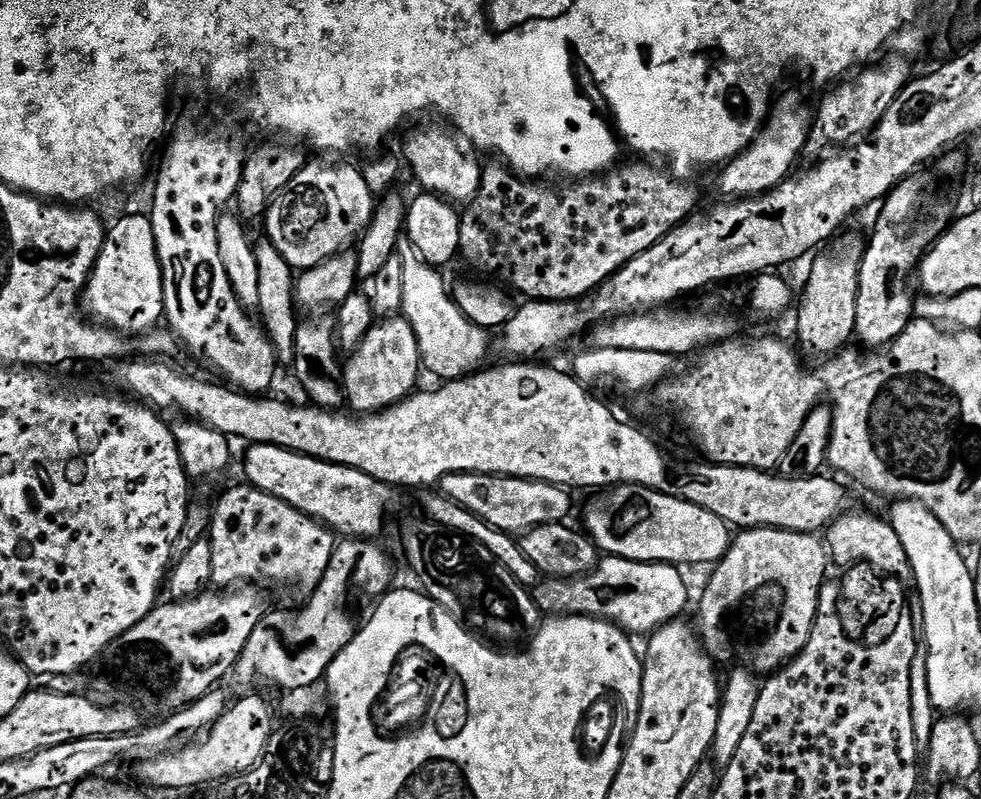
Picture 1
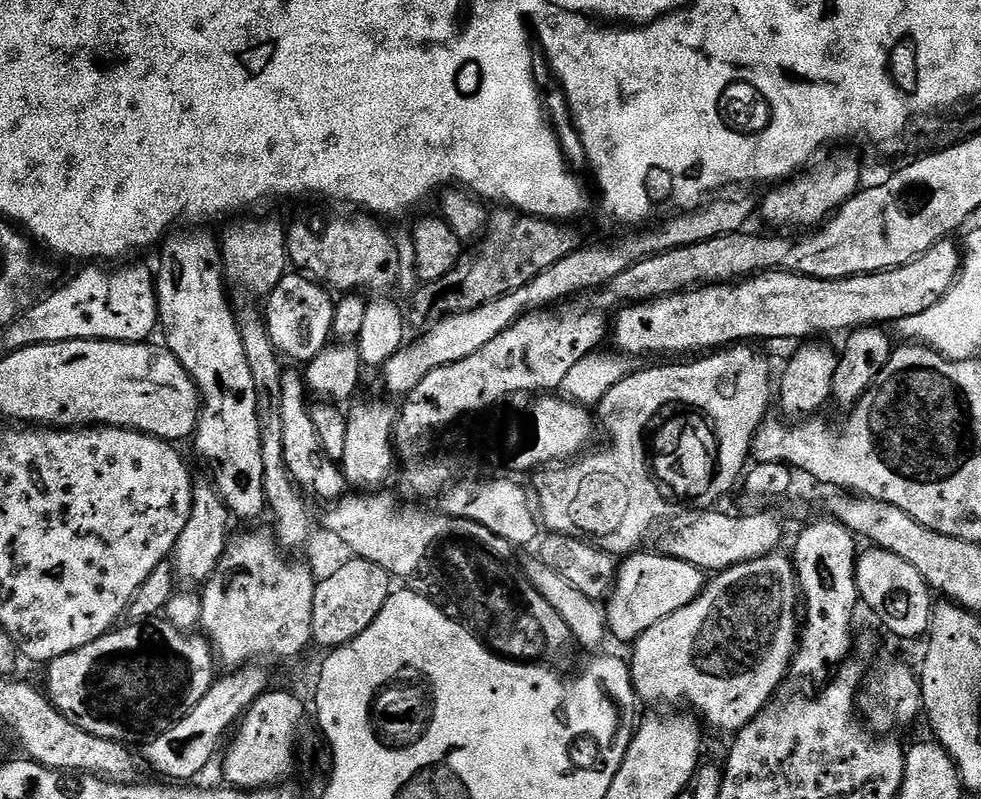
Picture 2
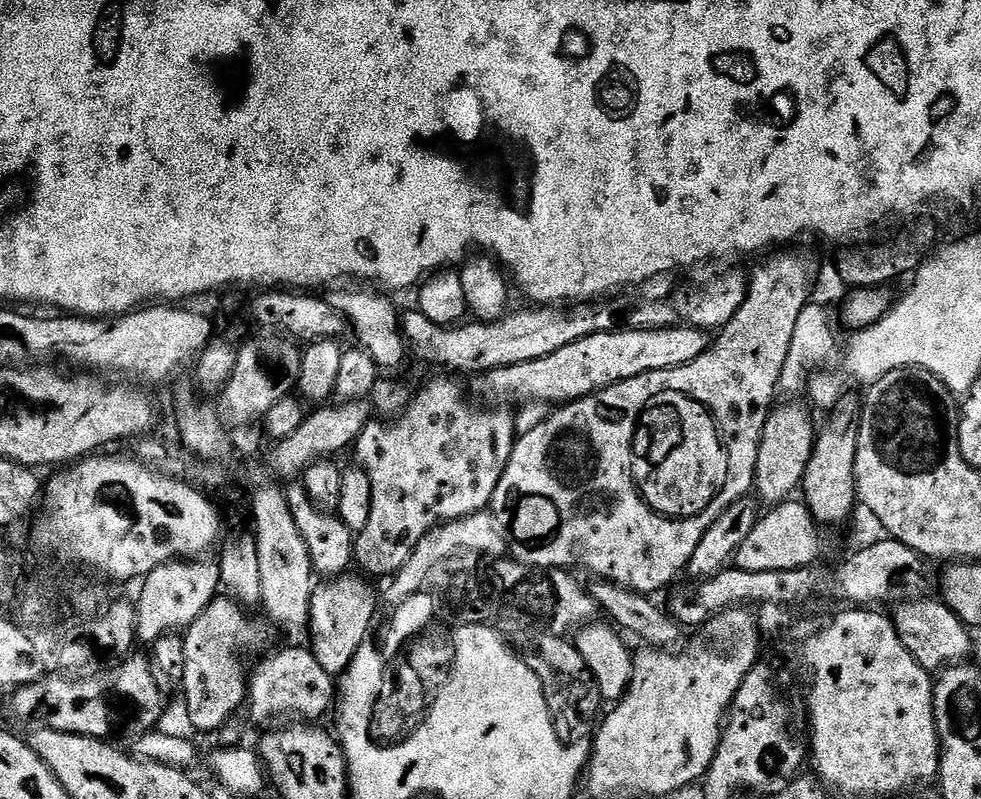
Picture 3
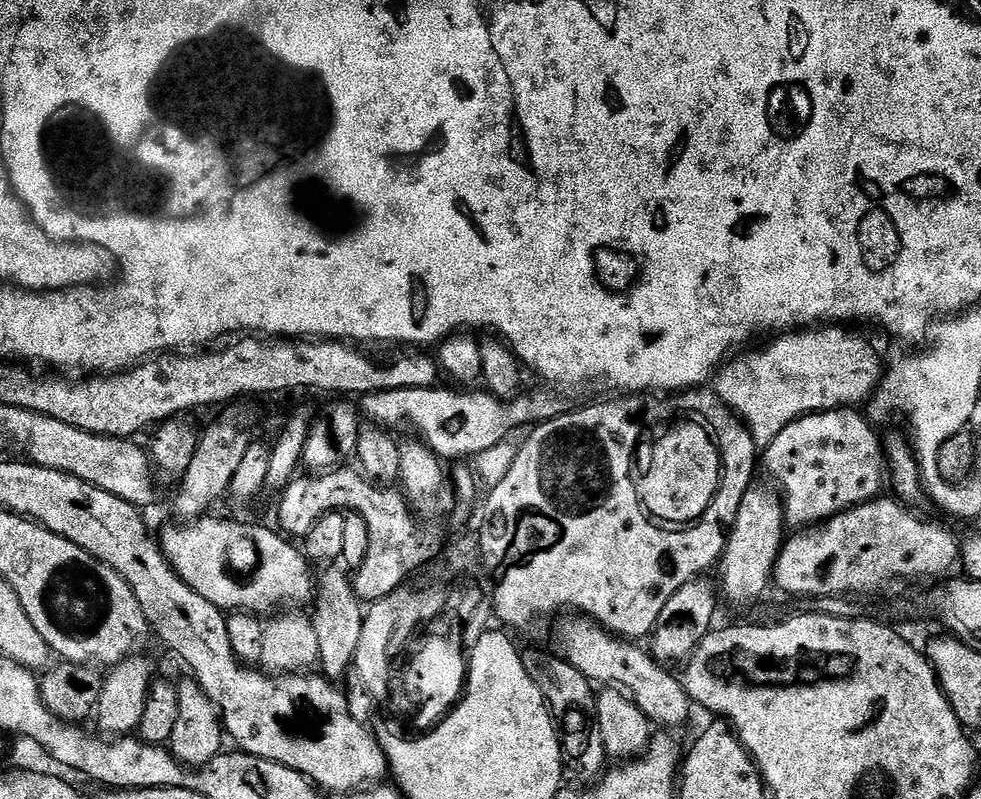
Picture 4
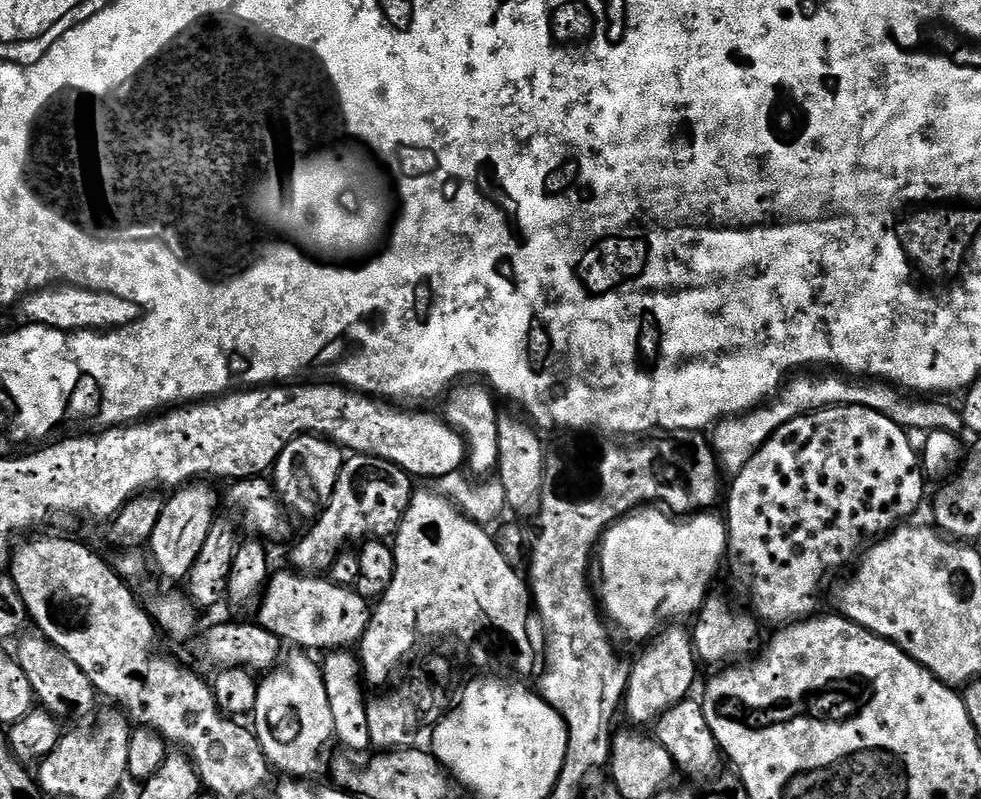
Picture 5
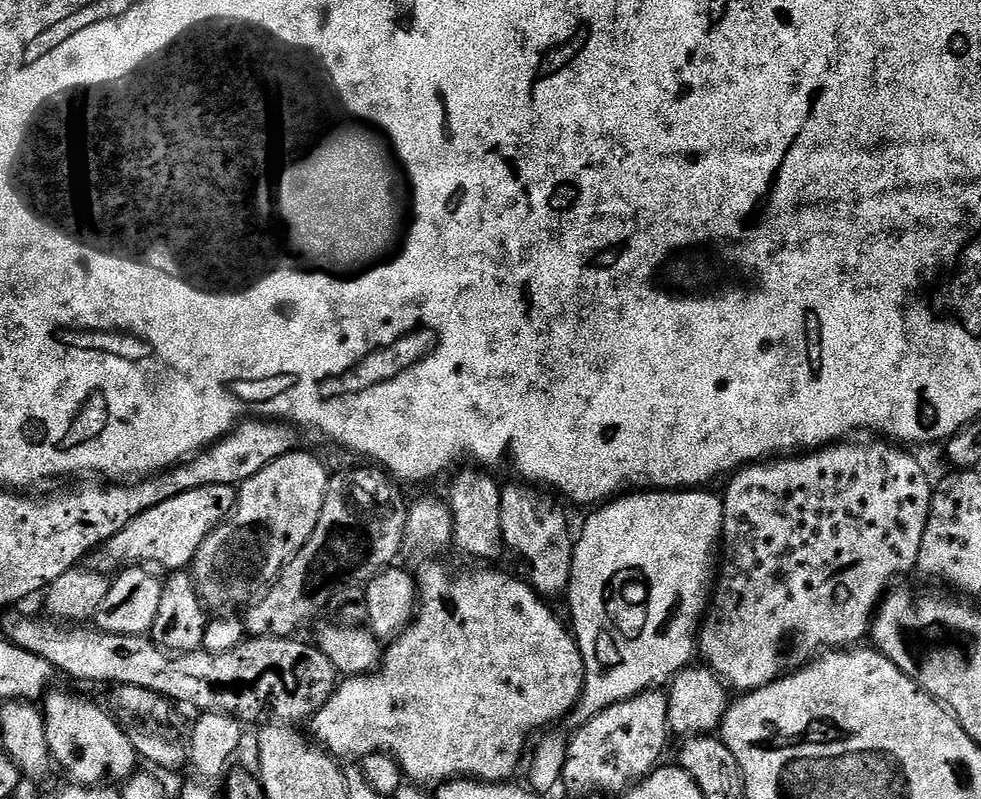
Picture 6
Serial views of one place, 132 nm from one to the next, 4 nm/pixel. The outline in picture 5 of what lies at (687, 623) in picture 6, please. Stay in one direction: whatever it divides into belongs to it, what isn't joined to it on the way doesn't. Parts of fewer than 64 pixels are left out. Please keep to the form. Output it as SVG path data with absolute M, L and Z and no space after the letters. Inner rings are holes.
M644 506L621 516L600 537L598 600L607 623L613 629L616 627L626 639L647 641L655 637L669 622L683 621L680 620L683 616L695 617L704 607L704 601L710 592L708 587L719 574L720 564L722 568L728 555L727 523L721 517L719 520L716 516L708 515L712 514L688 514L677 518L659 507Z

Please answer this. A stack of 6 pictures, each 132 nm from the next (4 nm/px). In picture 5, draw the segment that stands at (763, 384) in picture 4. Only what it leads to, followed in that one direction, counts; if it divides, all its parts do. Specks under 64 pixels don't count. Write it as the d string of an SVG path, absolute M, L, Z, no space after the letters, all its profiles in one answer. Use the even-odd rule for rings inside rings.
M798 374L791 377L770 403L761 405L750 413L725 418L717 423L715 434L712 437L712 445L725 477L735 478L745 468L746 462L786 422L795 417L807 415L812 411L836 407L840 404L866 406L868 409L884 414L900 428L912 432L914 430L922 430L921 432L942 430L961 435L965 431L960 408L953 407L946 402L922 402L920 400L923 399L901 394L886 382L868 382L872 384L864 385L852 382L850 380L853 379L843 375L840 375L841 377L822 376L820 378L808 375L812 374Z

